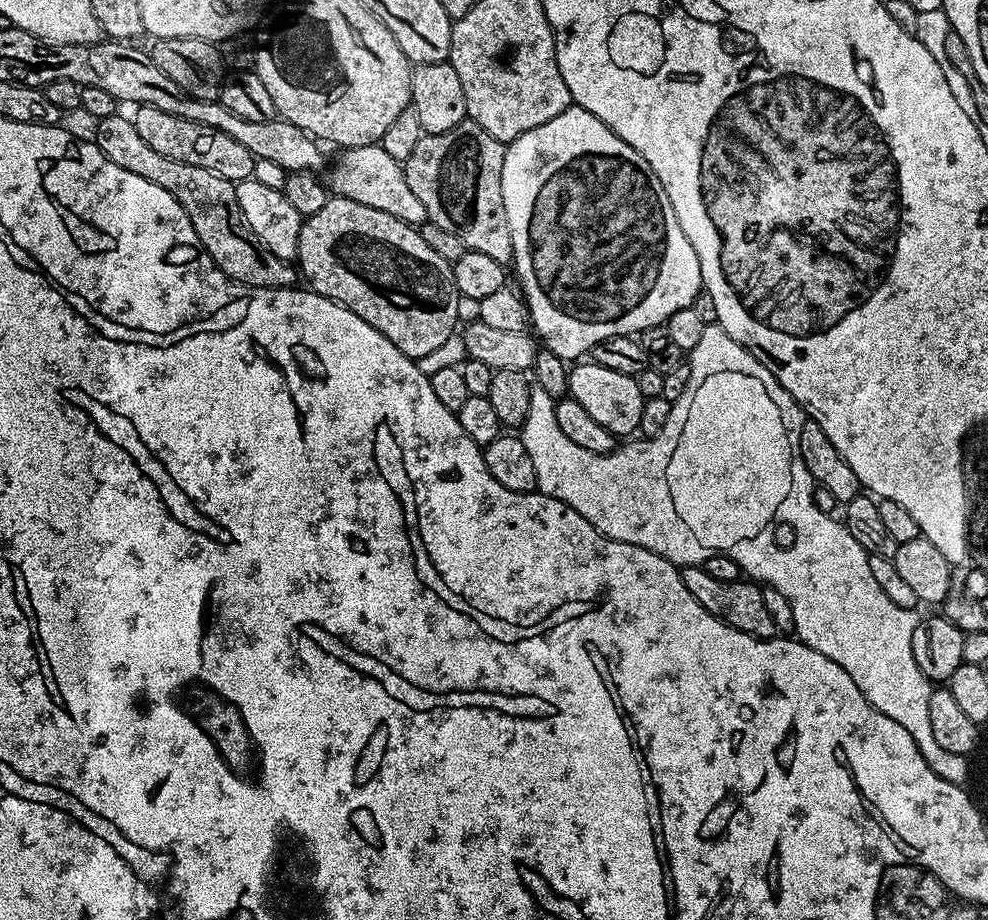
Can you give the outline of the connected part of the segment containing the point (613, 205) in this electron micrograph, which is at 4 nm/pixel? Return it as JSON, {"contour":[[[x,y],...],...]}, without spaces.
{"contour":[[[575,106],[568,108],[562,114],[558,114],[558,118],[550,118],[550,122],[530,130],[526,136],[519,136],[505,147],[502,198],[512,239],[512,264],[514,269],[516,268],[517,278],[520,279],[519,291],[528,304],[531,327],[542,341],[543,347],[560,356],[565,362],[578,359],[583,352],[584,355],[591,353],[595,344],[603,340],[615,336],[632,336],[650,327],[667,324],[670,314],[678,314],[678,310],[693,307],[696,296],[702,291],[698,254],[694,254],[694,246],[690,246],[686,234],[682,234],[682,226],[678,226],[674,206],[670,206],[670,198],[662,182],[658,182],[658,174],[650,170],[646,158],[642,158],[638,150],[622,142],[618,134],[611,132],[585,108]]]}

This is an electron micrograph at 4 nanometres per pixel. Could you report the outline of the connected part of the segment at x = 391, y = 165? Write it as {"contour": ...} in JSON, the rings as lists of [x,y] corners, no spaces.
{"contour":[[[379,144],[345,148],[339,155],[340,165],[326,176],[332,196],[350,198],[354,202],[362,202],[362,206],[374,206],[374,210],[382,210],[382,214],[390,214],[413,226],[428,220],[426,206],[422,206],[414,190],[410,190],[410,182],[406,182],[403,163],[390,158],[390,154],[386,154]]]}

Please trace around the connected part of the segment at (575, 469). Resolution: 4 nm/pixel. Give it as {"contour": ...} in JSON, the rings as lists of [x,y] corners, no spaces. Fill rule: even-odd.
{"contour":[[[709,324],[704,327],[702,338],[698,346],[694,346],[687,363],[690,366],[690,386],[686,386],[682,398],[672,401],[670,419],[667,420],[666,426],[662,426],[662,430],[658,430],[658,434],[653,436],[629,439],[610,454],[590,454],[590,450],[582,450],[582,446],[570,442],[570,438],[566,438],[566,434],[562,434],[562,430],[558,427],[556,406],[550,394],[546,394],[540,387],[533,387],[530,394],[530,410],[526,410],[526,418],[518,429],[518,435],[522,446],[526,446],[526,451],[534,462],[534,474],[538,474],[537,489],[545,492],[550,498],[558,498],[566,506],[582,514],[582,518],[586,518],[586,522],[590,522],[590,526],[594,526],[594,530],[598,530],[600,535],[618,542],[630,542],[630,546],[642,546],[642,550],[650,550],[650,554],[658,554],[658,558],[666,558],[666,562],[671,564],[700,566],[711,556],[734,558],[734,562],[738,562],[745,577],[779,590],[785,596],[786,602],[790,602],[790,610],[794,610],[795,635],[800,641],[818,650],[818,654],[826,654],[830,662],[838,662],[838,666],[842,666],[842,670],[846,670],[846,674],[854,678],[854,686],[862,690],[864,697],[882,714],[886,714],[886,718],[894,718],[894,722],[898,722],[898,726],[902,726],[902,730],[906,730],[906,734],[914,738],[922,758],[926,758],[926,766],[930,766],[930,770],[934,770],[938,778],[946,778],[946,782],[951,784],[967,785],[969,757],[946,754],[946,750],[938,746],[934,730],[930,727],[930,694],[934,684],[924,677],[922,670],[918,670],[918,662],[914,662],[912,639],[918,623],[918,616],[915,616],[917,613],[911,608],[894,606],[894,602],[886,598],[886,593],[880,589],[877,580],[874,579],[874,573],[870,571],[869,554],[866,549],[858,546],[854,534],[850,534],[850,530],[843,522],[837,517],[835,520],[834,517],[827,516],[816,505],[816,496],[812,493],[814,481],[806,470],[806,462],[802,462],[802,454],[798,450],[798,438],[802,438],[802,426],[806,419],[800,404],[780,385],[778,378],[774,378],[774,374],[770,374],[770,370],[766,370],[766,366],[758,362],[758,358],[754,358],[742,345],[734,342],[734,338],[730,338],[730,334],[726,334],[726,330],[719,324]]]}

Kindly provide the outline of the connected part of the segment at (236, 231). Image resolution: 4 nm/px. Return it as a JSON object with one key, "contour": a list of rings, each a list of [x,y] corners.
{"contour":[[[127,115],[107,116],[95,121],[94,127],[94,143],[98,150],[102,150],[102,154],[106,154],[106,158],[110,158],[110,162],[122,166],[122,170],[130,170],[130,174],[138,174],[138,178],[146,178],[146,182],[154,182],[154,186],[162,186],[166,194],[179,202],[182,210],[186,210],[194,226],[194,234],[202,242],[206,254],[210,254],[216,267],[222,269],[231,280],[255,288],[291,288],[297,283],[297,269],[289,261],[278,258],[278,254],[270,254],[270,250],[262,246],[258,234],[248,228],[242,206],[238,206],[236,184],[233,181],[210,170],[202,170],[202,166],[174,162],[174,158],[158,154],[158,150],[152,149],[138,135],[138,130],[134,130]]]}

